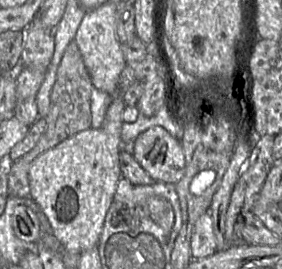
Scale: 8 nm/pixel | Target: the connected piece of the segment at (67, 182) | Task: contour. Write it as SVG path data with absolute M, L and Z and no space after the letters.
M112 98L100 128L88 128L39 155L29 169L29 198L46 216L62 248L83 253L97 246L105 216L122 177L119 154L125 104Z

